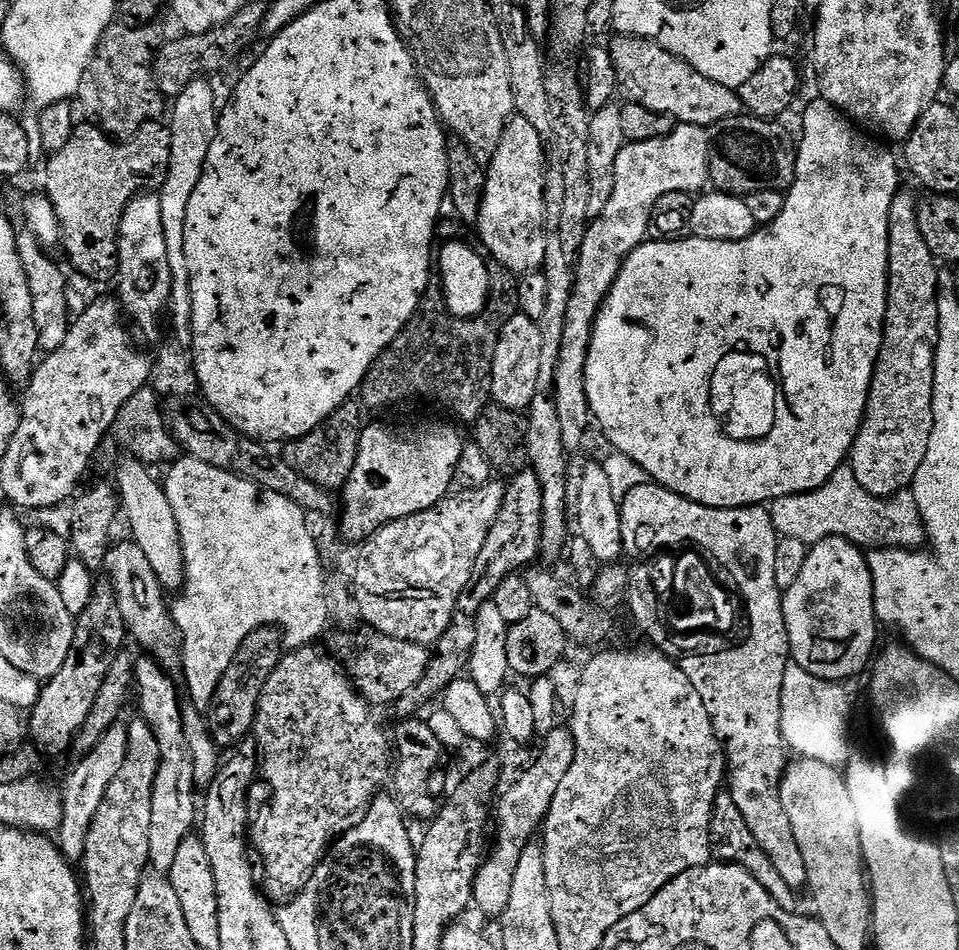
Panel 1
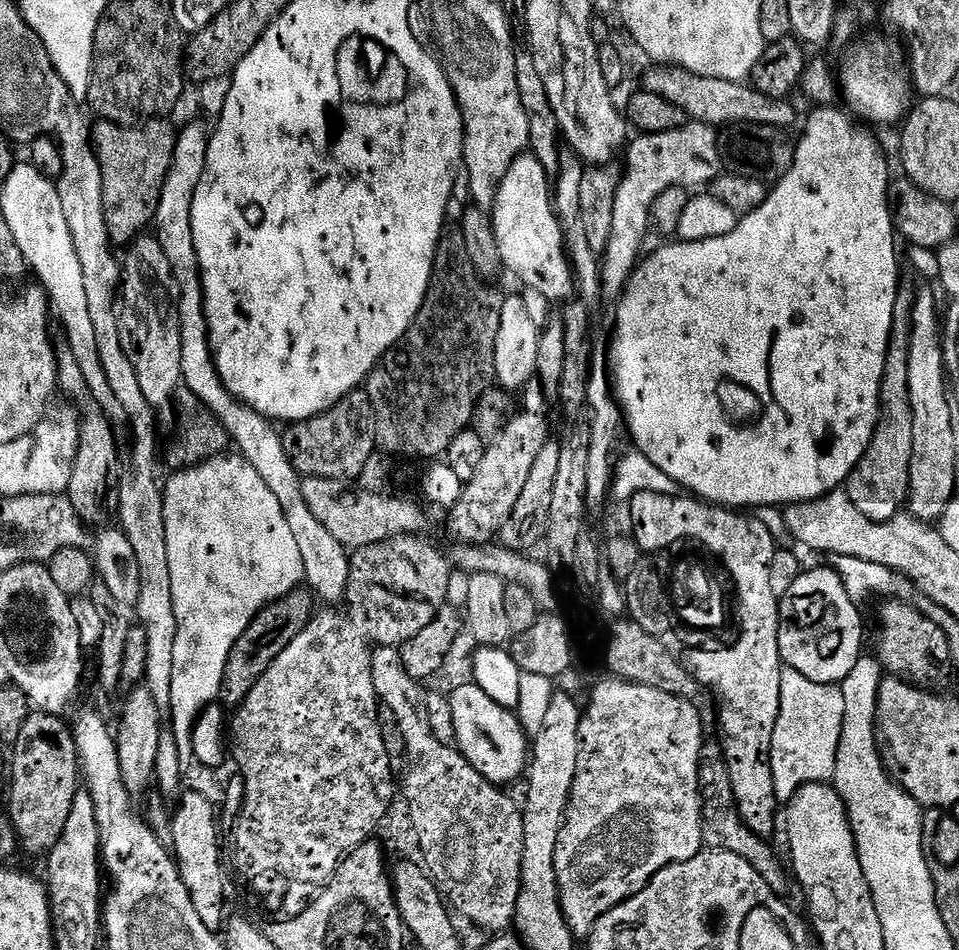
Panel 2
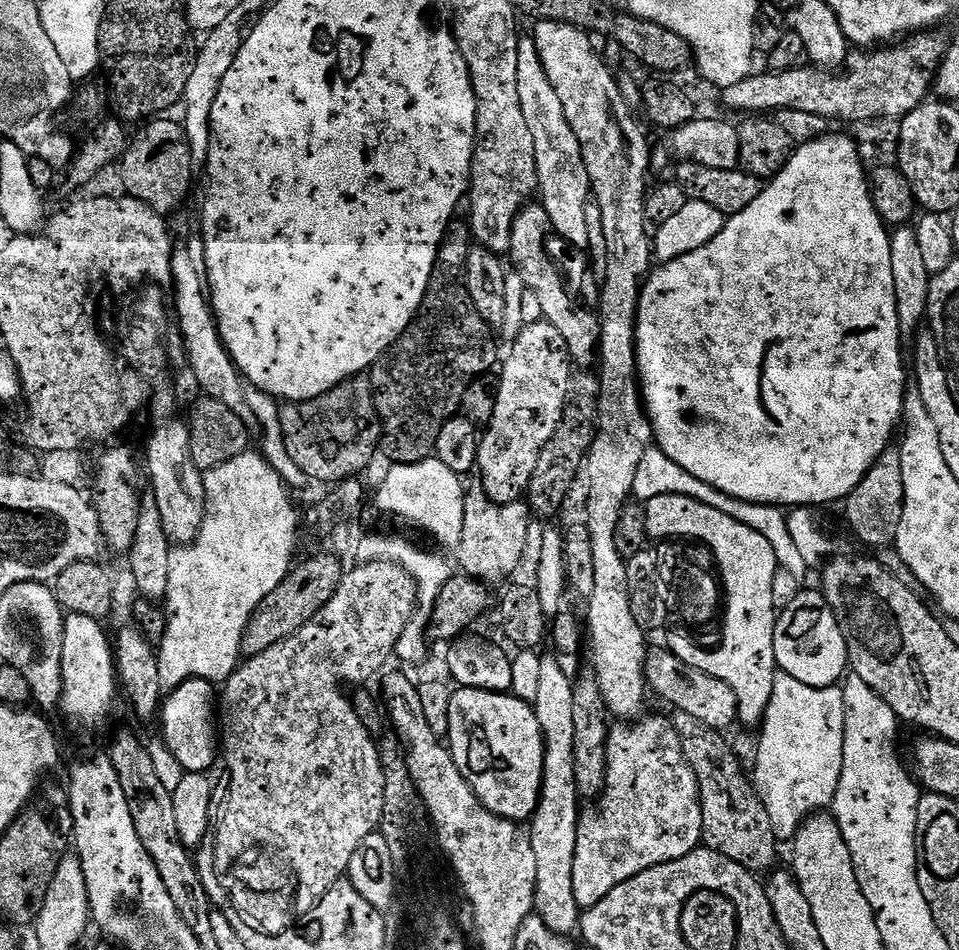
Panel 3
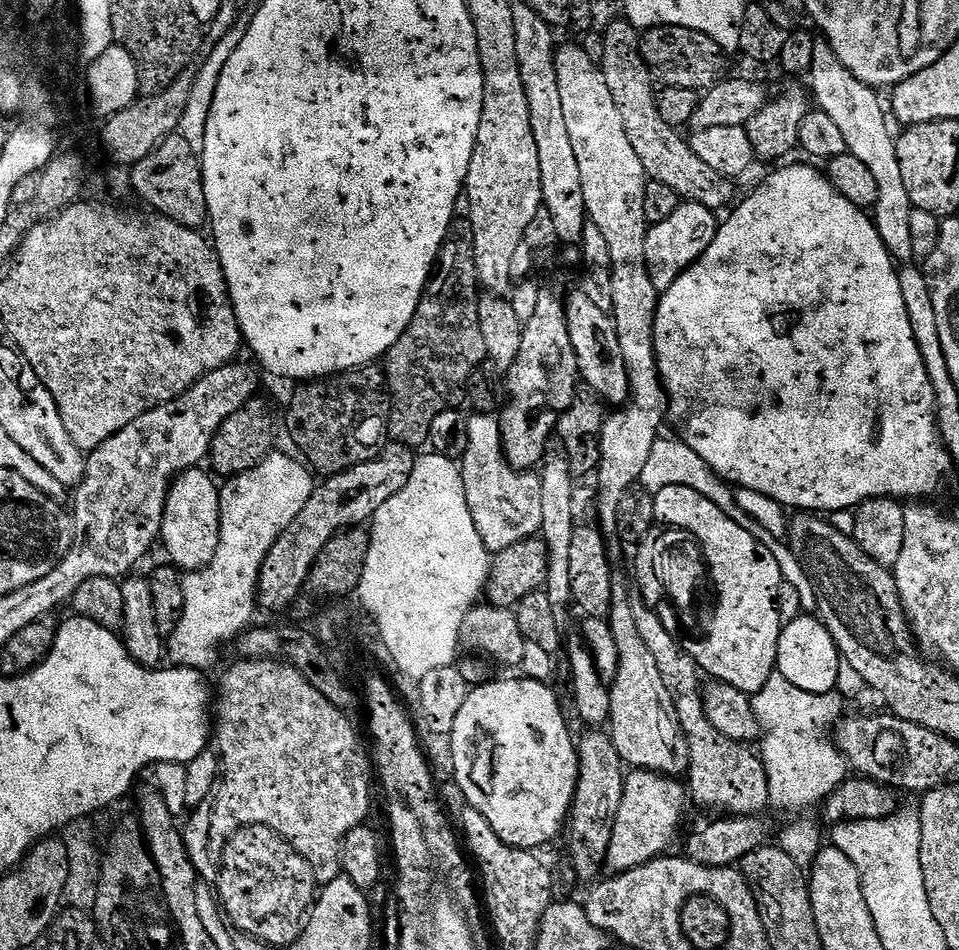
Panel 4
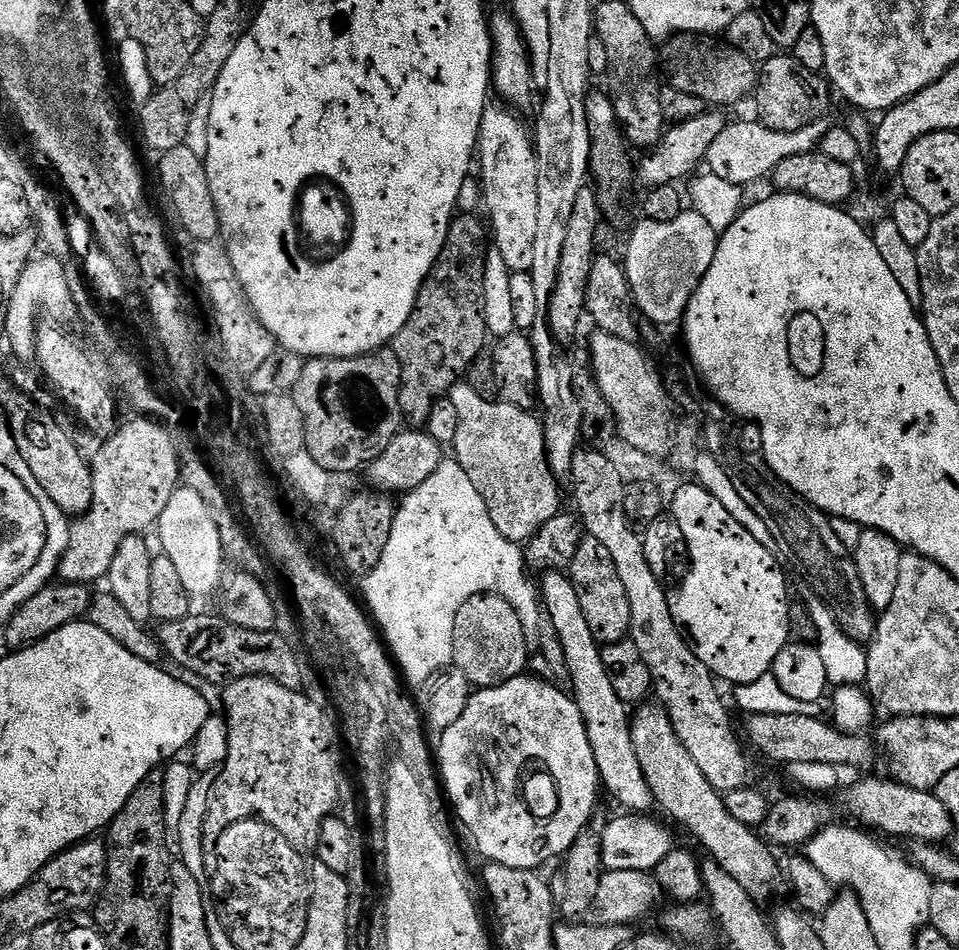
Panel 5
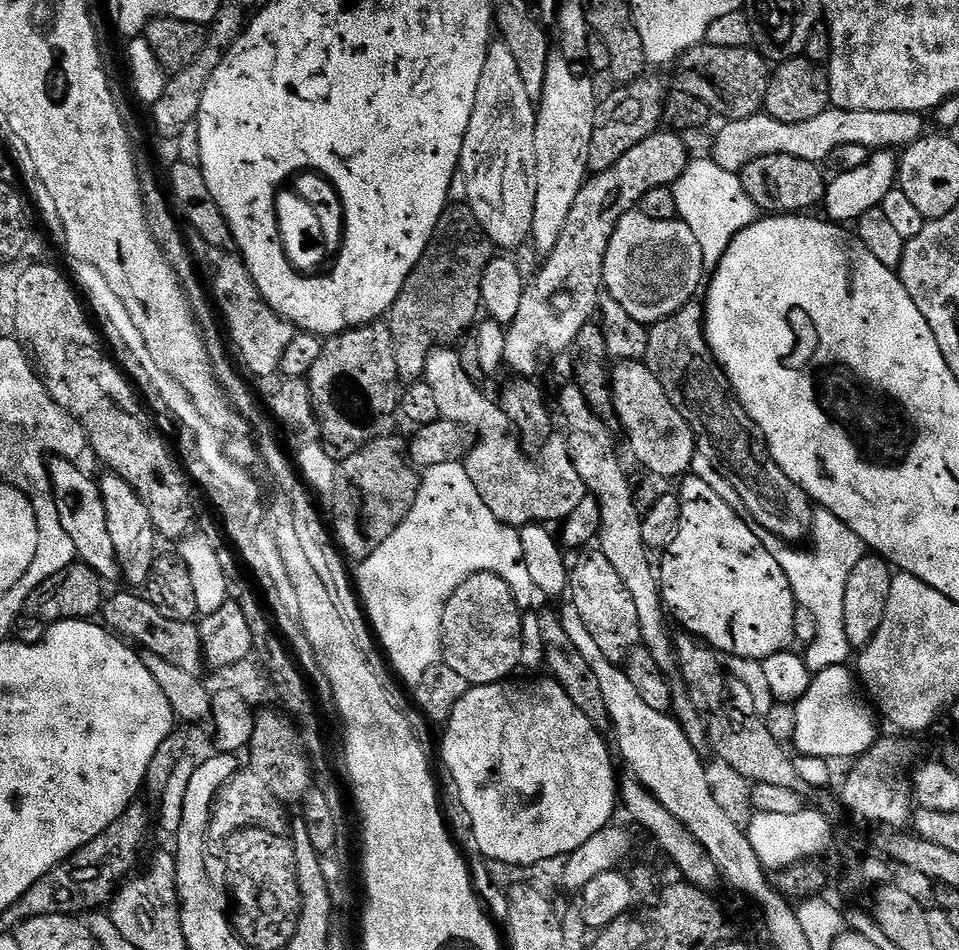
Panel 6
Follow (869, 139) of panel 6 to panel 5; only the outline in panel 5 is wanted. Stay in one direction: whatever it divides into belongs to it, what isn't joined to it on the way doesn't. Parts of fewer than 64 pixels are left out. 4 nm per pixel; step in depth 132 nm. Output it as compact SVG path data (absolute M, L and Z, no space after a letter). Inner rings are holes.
M822 119L797 132L775 132L765 124L752 120L740 120L737 124L725 123L722 134L714 138L708 151L706 168L711 175L726 178L726 182L749 186L763 176L764 179L771 177L778 162L786 162L786 158L794 158L798 154L817 151L821 138L828 133L830 127L829 121Z

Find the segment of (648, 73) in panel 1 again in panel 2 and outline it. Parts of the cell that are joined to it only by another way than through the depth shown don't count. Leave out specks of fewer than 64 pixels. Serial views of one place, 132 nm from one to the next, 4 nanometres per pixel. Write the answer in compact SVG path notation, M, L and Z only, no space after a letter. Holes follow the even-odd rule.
M652 66L652 69L644 76L643 91L662 94L668 102L674 102L674 106L682 106L682 110L695 123L710 124L713 126L735 126L738 124L765 124L775 128L791 129L791 124L796 120L796 108L791 99L775 100L766 94L762 94L756 88L744 82L726 82L722 78L706 78L693 72L687 72L685 68L673 68L671 66Z

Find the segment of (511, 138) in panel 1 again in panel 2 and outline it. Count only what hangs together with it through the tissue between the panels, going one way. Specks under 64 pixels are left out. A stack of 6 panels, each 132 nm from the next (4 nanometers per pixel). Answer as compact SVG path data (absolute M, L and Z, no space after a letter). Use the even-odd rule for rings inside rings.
M522 155L506 170L490 215L505 269L512 271L524 288L538 290L548 301L567 301L574 292L574 269L566 251L564 229L554 211L554 192L548 171L536 156Z

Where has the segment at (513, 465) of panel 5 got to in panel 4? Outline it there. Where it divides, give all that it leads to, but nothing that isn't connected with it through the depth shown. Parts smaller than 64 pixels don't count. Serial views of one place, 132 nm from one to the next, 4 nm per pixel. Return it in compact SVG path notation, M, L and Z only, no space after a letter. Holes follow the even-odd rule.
M469 415L468 425L470 442L466 446L460 470L464 479L466 502L482 542L489 553L495 554L535 537L541 531L542 482L535 471L510 467L504 456L500 422L495 415Z

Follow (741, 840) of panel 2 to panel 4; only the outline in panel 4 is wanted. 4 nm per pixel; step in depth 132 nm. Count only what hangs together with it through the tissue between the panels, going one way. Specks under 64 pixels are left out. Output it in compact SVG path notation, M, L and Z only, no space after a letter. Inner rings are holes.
M703 715L683 717L682 731L688 738L688 771L686 784L690 789L690 796L697 800L704 808L717 808L717 813L733 816L750 816L761 811L760 807L768 800L768 779L764 769L764 761L759 755L751 752L751 747L745 746L739 740L731 740L718 730Z

